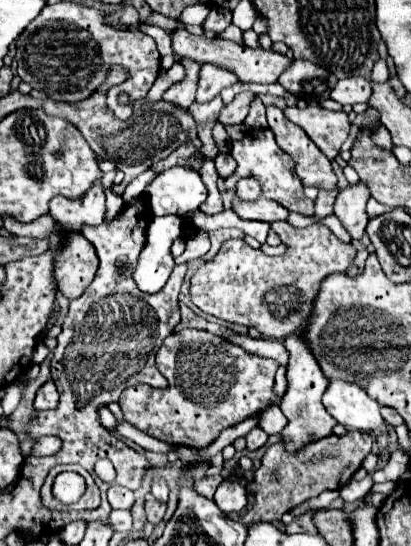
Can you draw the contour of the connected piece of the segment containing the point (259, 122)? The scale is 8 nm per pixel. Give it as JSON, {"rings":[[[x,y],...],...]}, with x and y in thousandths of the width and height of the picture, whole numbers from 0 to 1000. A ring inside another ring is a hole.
{"rings":[[[620,179],[611,187],[611,198],[606,198],[606,209],[596,216],[596,231],[601,234],[650,234],[650,220],[645,220],[645,198],[635,190],[630,179]]]}

